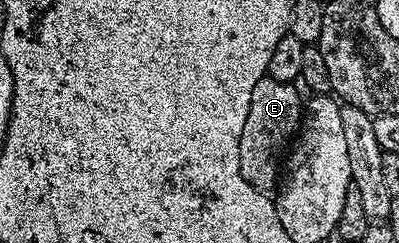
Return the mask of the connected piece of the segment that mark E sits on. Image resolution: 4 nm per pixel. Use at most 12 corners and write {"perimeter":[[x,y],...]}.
{"perimeter":[[252,87],[238,138],[242,182],[267,193],[303,119],[304,95]]}

